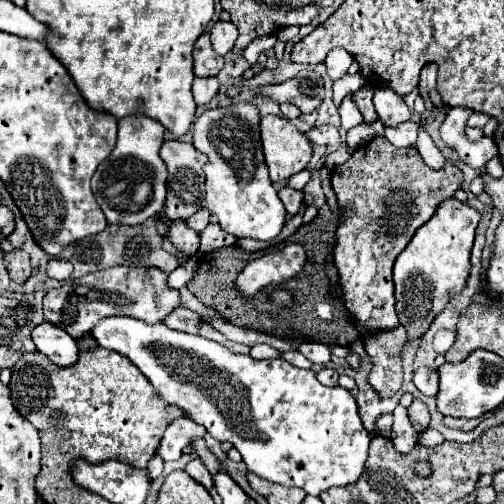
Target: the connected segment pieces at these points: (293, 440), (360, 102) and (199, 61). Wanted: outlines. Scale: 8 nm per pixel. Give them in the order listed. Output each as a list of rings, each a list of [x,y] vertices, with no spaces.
[[[106,317],[102,321],[98,321],[92,327],[92,337],[98,341],[100,347],[116,351],[124,357],[128,357],[146,377],[148,381],[154,385],[154,389],[158,391],[158,395],[172,405],[178,405],[180,409],[184,409],[196,423],[202,423],[206,427],[206,431],[218,439],[218,441],[230,441],[242,455],[242,461],[246,463],[246,467],[250,471],[254,471],[258,477],[286,485],[286,487],[300,487],[304,489],[308,495],[320,495],[322,491],[328,491],[330,487],[348,487],[354,485],[360,475],[364,473],[364,463],[368,459],[368,445],[370,445],[370,433],[364,429],[360,415],[358,415],[358,407],[356,407],[356,399],[350,395],[350,391],[342,389],[342,387],[326,387],[316,379],[316,373],[310,369],[298,369],[292,365],[286,365],[286,361],[280,359],[262,359],[256,361],[250,355],[236,355],[232,351],[228,351],[224,345],[218,345],[216,341],[204,339],[200,335],[190,335],[190,333],[182,333],[182,331],[172,331],[168,329],[164,323],[158,325],[146,325],[144,321],[138,321],[134,317]]]
[[[366,85],[366,87],[358,89],[356,93],[352,93],[352,97],[354,97],[354,103],[358,105],[358,109],[362,111],[364,119],[378,119],[374,103],[372,103],[372,87]]]
[[[204,33],[198,37],[194,47],[194,75],[196,77],[214,77],[222,69],[224,59],[214,53],[210,45],[210,35]]]

